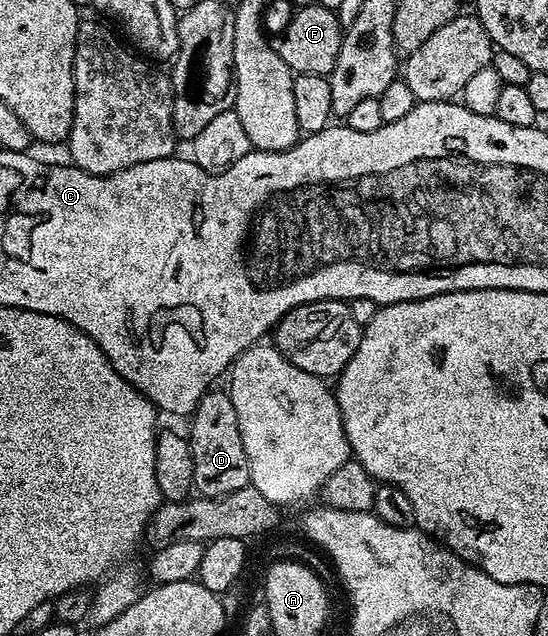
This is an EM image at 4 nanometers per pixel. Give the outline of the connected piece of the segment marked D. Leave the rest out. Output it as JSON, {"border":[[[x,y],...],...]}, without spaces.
{"border":[[[212,388],[189,417],[189,440],[193,455],[194,492],[201,497],[224,497],[233,491],[241,491],[251,484],[249,475],[249,459],[245,455],[245,443],[241,443],[241,427],[237,423],[237,410],[233,408],[230,392]]]}

